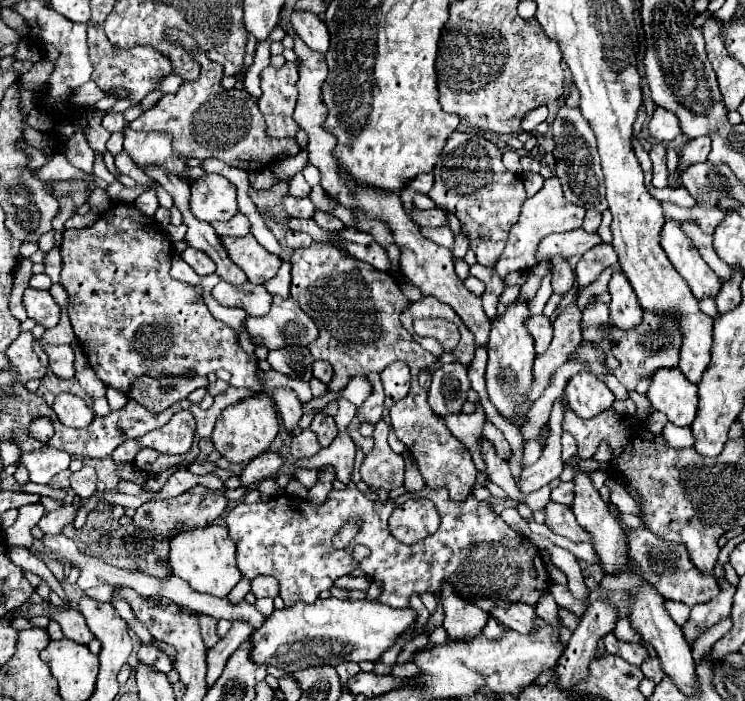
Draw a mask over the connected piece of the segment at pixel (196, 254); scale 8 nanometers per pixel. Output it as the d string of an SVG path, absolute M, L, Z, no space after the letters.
M186 248L184 254L182 254L182 260L186 264L190 264L196 270L196 274L200 274L200 276L214 274L214 270L216 270L216 264L204 252L194 250L194 248Z

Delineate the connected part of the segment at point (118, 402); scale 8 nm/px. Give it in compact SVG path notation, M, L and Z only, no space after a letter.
M108 390L106 396L108 396L108 404L110 404L112 410L118 410L118 408L124 406L124 402L128 402L128 396L124 396L124 394L118 392L118 390Z

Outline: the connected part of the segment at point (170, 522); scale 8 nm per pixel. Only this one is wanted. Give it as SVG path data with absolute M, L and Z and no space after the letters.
M194 486L176 498L166 498L166 500L152 498L146 504L142 504L132 518L138 530L138 542L142 542L136 558L136 570L142 570L156 578L168 578L172 574L168 568L168 554L170 554L168 540L172 538L172 534L182 532L180 524L188 524L188 528L206 528L224 512L228 502L230 500L226 498L226 488L210 490L206 486Z

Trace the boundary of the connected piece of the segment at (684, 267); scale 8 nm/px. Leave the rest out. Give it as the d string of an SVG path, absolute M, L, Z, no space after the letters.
M666 220L664 230L662 230L662 248L668 254L672 266L688 282L692 294L698 300L718 296L718 292L722 288L722 280L702 260L700 252L692 246L692 242L680 230L680 222Z

